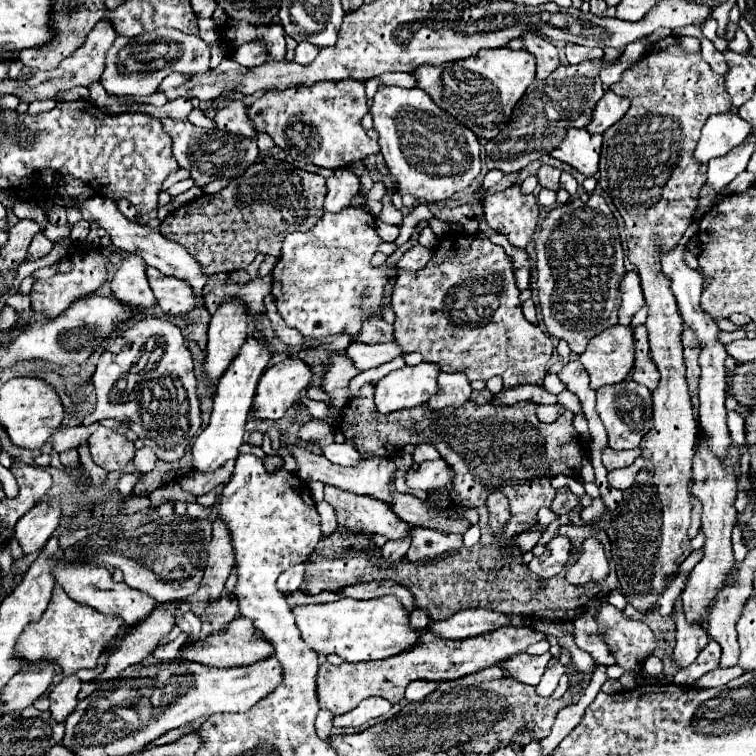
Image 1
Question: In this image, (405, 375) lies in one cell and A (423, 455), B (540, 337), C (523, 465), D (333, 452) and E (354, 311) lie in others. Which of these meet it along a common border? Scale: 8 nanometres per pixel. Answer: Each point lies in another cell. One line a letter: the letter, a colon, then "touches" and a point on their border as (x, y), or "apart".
A: apart
B: touches (434, 363)
C: touches (393, 411)
D: apart
E: apart

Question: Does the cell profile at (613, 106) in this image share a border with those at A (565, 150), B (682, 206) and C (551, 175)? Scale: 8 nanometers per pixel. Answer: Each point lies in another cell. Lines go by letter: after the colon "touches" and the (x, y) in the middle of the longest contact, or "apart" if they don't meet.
A: touches (592, 132)
B: touches (627, 109)
C: apart

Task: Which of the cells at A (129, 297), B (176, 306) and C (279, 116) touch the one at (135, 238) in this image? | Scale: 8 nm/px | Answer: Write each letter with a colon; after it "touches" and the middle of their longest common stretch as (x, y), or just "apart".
A: touches (137, 254)
B: touches (177, 278)
C: apart

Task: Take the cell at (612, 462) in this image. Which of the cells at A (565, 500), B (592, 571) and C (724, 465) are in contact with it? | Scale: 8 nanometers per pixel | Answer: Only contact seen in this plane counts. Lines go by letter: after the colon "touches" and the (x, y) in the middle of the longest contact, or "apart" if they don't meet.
A: apart
B: apart
C: apart

